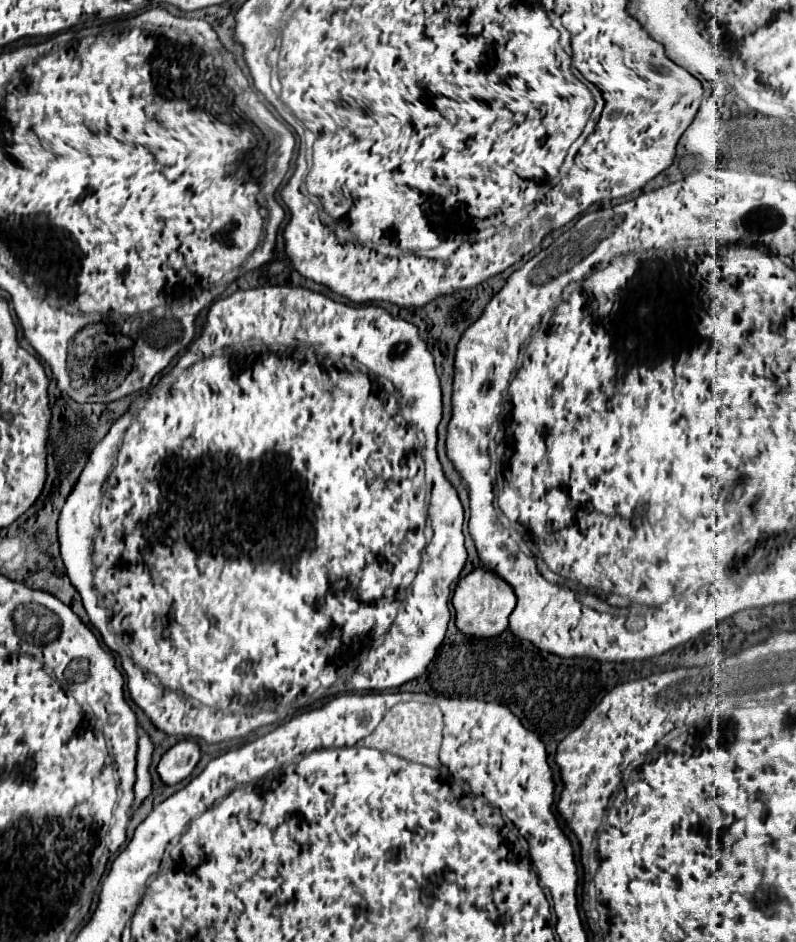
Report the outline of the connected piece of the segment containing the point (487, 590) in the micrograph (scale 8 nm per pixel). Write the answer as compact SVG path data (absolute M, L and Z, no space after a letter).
M478 567L476 571L468 573L466 577L460 579L452 605L456 609L456 627L472 639L494 639L508 627L508 617L514 611L516 597L514 591L504 583L500 577L484 571Z

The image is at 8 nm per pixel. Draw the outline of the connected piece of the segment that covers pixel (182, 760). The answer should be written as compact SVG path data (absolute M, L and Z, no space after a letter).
M178 741L162 755L156 771L164 785L176 785L194 771L198 761L200 747L194 741Z

